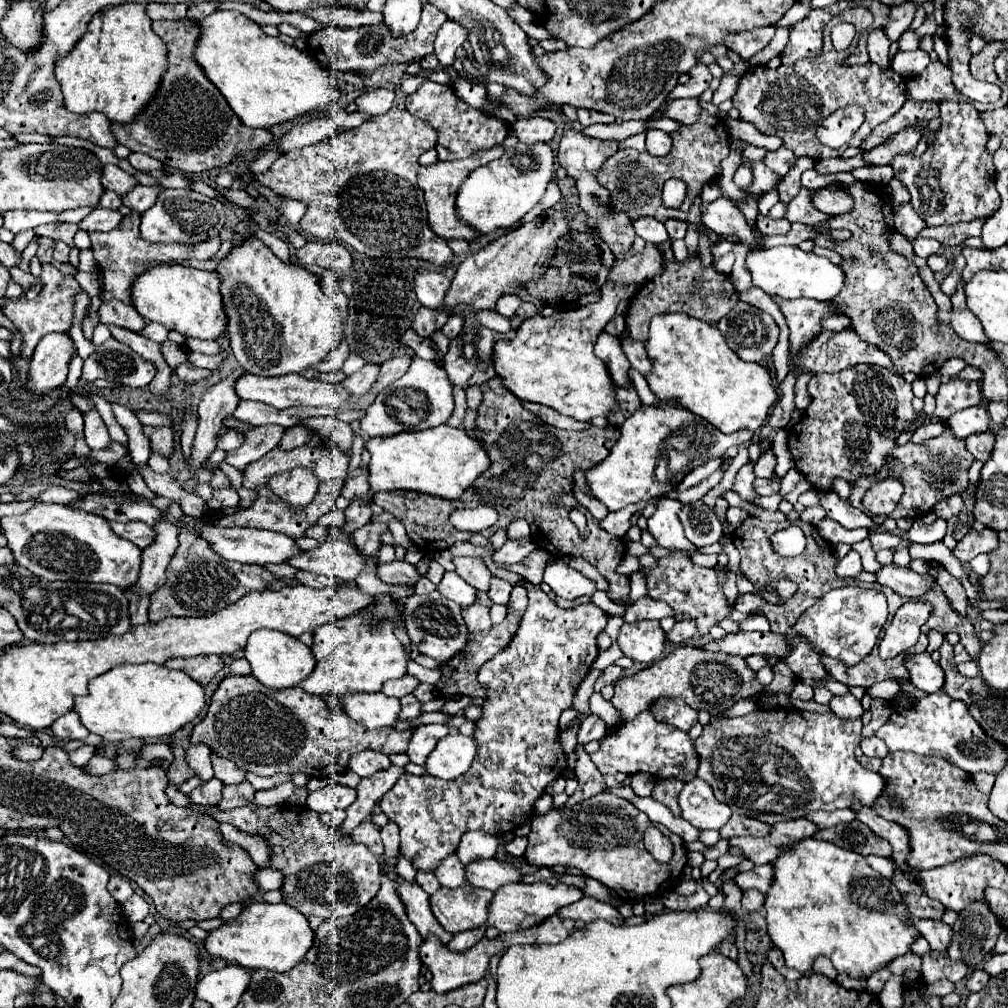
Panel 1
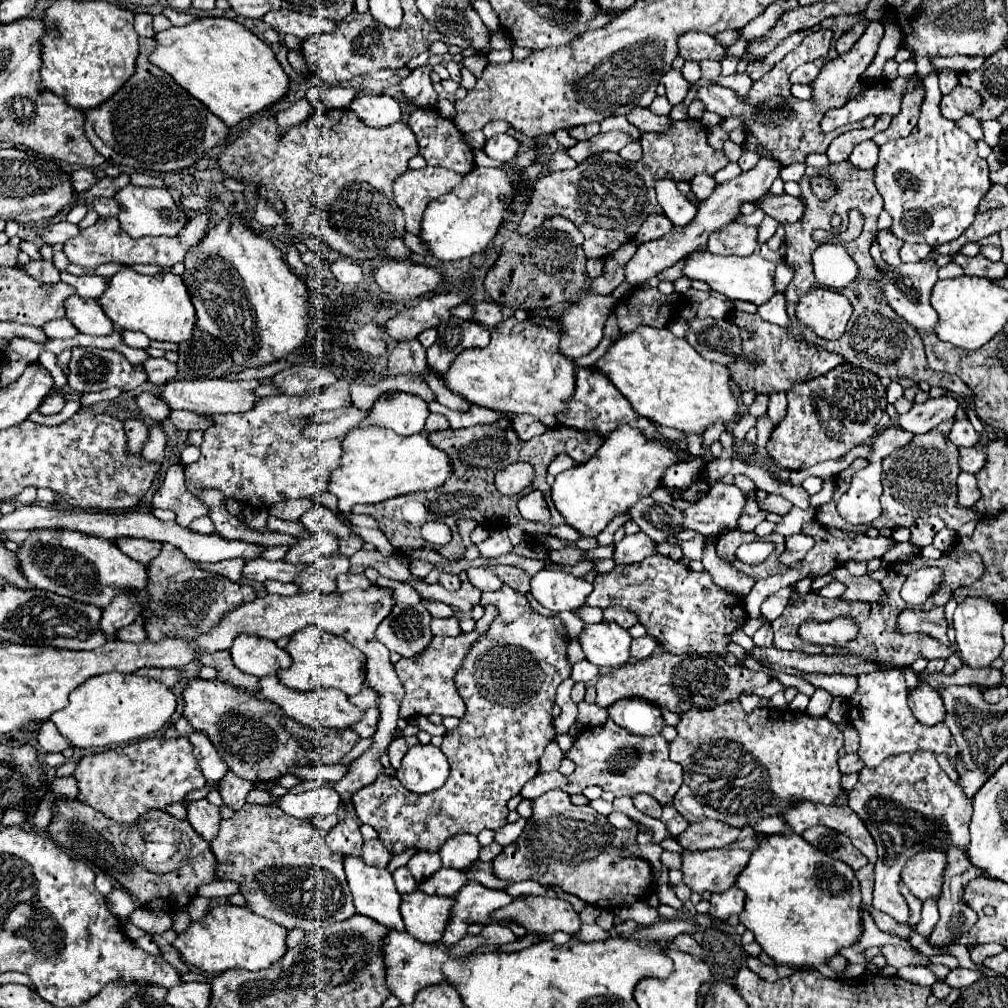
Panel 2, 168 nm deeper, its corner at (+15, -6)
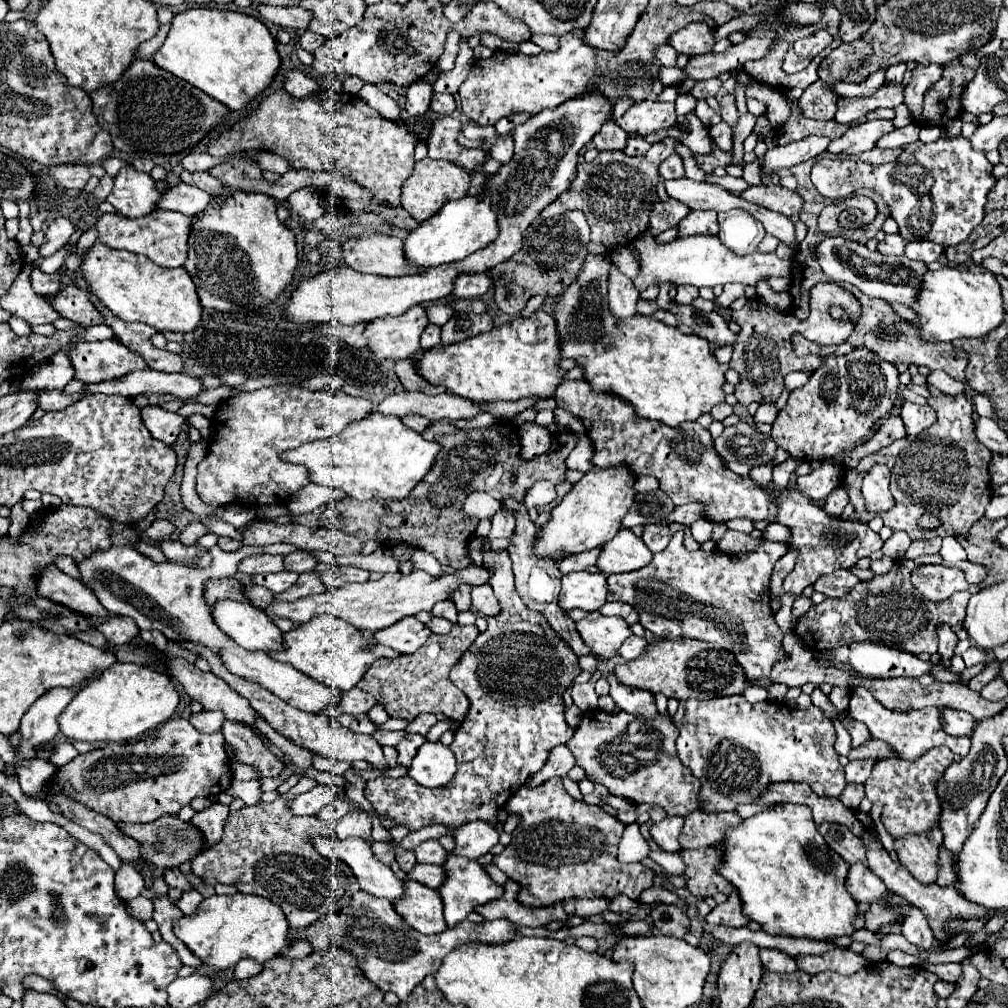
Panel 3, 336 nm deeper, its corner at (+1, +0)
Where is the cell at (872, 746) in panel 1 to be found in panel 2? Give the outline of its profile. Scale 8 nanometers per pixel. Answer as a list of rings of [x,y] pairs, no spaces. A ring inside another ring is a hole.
[[[857,753],[843,755],[843,757],[839,759],[839,771],[841,771],[843,775],[847,775],[847,773],[859,773],[861,769],[863,769],[863,763],[861,763],[861,759],[859,759]]]

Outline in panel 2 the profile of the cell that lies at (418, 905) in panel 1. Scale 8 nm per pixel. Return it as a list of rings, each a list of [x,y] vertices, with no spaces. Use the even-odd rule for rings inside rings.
[[[345,855],[343,857],[343,865],[345,865],[345,875],[347,875],[347,883],[349,889],[353,893],[353,903],[355,903],[355,911],[359,915],[367,915],[371,919],[375,919],[377,923],[385,925],[385,927],[393,927],[397,931],[405,931],[401,913],[399,913],[399,903],[401,903],[401,895],[393,883],[393,877],[387,869],[379,869],[379,867],[371,867],[367,863],[363,863],[361,857],[351,857]]]

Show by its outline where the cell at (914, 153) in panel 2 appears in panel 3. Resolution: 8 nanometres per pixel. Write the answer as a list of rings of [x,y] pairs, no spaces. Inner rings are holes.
[[[945,127],[933,143],[915,141],[905,145],[893,163],[867,165],[861,161],[851,163],[851,159],[821,159],[813,165],[811,181],[831,201],[844,200],[863,187],[875,189],[891,207],[891,217],[899,223],[899,233],[907,241],[929,239],[943,247],[959,245],[983,221],[987,193],[997,183],[987,153],[973,149],[963,135],[947,137]]]

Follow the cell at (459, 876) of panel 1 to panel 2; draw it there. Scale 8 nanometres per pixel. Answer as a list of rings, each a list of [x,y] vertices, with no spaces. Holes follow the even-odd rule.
[[[417,851],[417,853],[409,859],[407,869],[411,871],[411,875],[413,875],[417,881],[423,881],[423,879],[431,877],[435,871],[441,869],[439,853],[435,853],[435,851]]]

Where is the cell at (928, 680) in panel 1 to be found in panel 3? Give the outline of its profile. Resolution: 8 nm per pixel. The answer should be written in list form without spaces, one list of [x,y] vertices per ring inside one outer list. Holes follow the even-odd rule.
[[[941,707],[941,725],[947,733],[951,735],[971,735],[971,729],[975,725],[975,719],[971,715],[967,715],[965,711],[959,709],[947,709]]]

